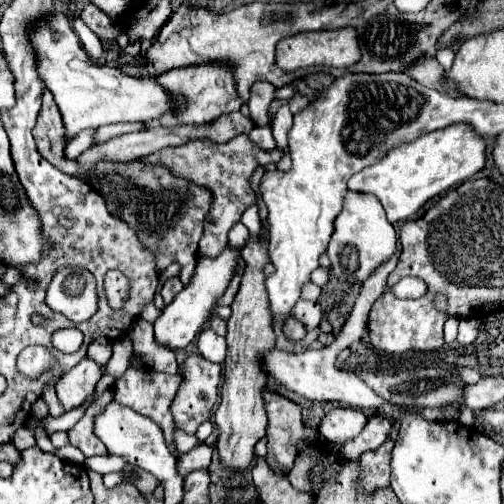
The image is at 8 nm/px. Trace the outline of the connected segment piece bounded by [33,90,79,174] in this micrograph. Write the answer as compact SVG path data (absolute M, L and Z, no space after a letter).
M45 90L43 94L43 106L37 118L37 124L33 128L33 138L37 144L37 150L43 158L47 158L53 166L57 166L59 170L67 172L67 174L79 174L79 164L77 160L67 160L63 156L63 120L61 114L55 106L53 94L49 90Z

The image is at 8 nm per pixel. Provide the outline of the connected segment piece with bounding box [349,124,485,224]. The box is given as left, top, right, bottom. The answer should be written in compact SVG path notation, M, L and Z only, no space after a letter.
M455 124L431 134L423 134L407 146L397 146L379 164L363 168L349 180L351 192L367 192L379 198L391 224L409 220L431 198L475 176L485 166L485 142L471 130L471 126Z

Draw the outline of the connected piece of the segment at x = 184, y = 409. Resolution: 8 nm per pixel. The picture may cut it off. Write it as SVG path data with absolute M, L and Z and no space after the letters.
M199 354L189 356L183 364L183 382L181 382L181 386L175 394L175 400L171 402L171 414L173 414L175 426L181 428L187 434L193 434L199 424L209 420L211 412L213 412L213 406L219 398L219 394L217 394L219 384L221 384L221 366L219 364L207 362Z

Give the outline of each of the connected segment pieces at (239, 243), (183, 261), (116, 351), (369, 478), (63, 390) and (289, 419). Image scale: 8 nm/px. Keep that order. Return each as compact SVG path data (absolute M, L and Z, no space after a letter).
M237 222L231 230L229 230L229 246L233 246L233 248L243 248L245 246L245 242L249 240L249 230L241 224L241 222Z
M139 160L115 166L113 162L103 162L97 166L91 178L93 188L101 190L119 202L123 220L137 230L139 240L157 258L157 272L163 272L169 264L181 264L181 282L187 286L195 274L197 264L197 244L203 232L203 218L211 206L211 194L187 180L175 178L163 166L143 166Z
M121 336L113 342L113 356L109 358L109 362L103 366L105 374L111 374L115 378L121 378L127 370L130 357L133 352L133 346L129 336Z
M387 440L381 448L365 452L359 456L361 464L361 492L371 492L377 488L383 488L389 484L389 472L391 472L391 450L393 450L393 440Z
M81 360L77 366L73 366L69 372L65 372L55 384L57 384L57 398L63 406L63 410L75 410L79 408L93 392L95 384L103 376L101 366L93 360Z
M263 390L269 426L267 426L267 464L277 472L291 470L295 460L295 444L305 438L317 438L317 430L301 422L301 406L293 400Z

